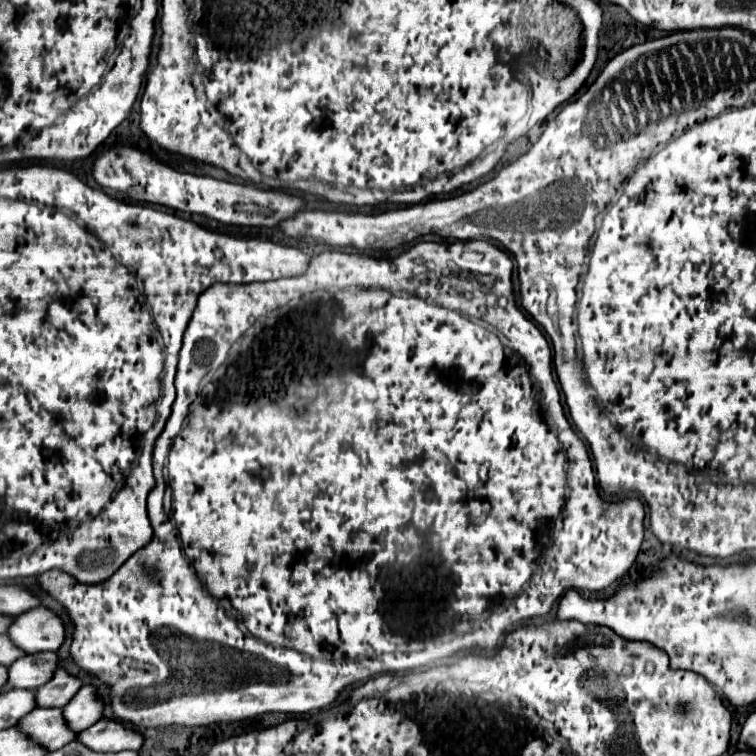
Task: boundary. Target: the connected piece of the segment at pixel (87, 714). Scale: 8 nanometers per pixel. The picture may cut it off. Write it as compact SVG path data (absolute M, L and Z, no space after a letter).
M86 685L76 693L76 697L72 697L68 701L68 705L62 707L62 715L64 715L64 721L70 727L70 731L80 733L102 717L102 707L104 705L96 697L94 687Z

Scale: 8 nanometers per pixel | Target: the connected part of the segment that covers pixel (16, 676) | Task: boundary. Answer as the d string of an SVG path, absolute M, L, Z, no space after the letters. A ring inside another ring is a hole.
M50 651L24 655L16 659L12 665L8 665L8 687L36 689L52 677L56 663L58 657Z

